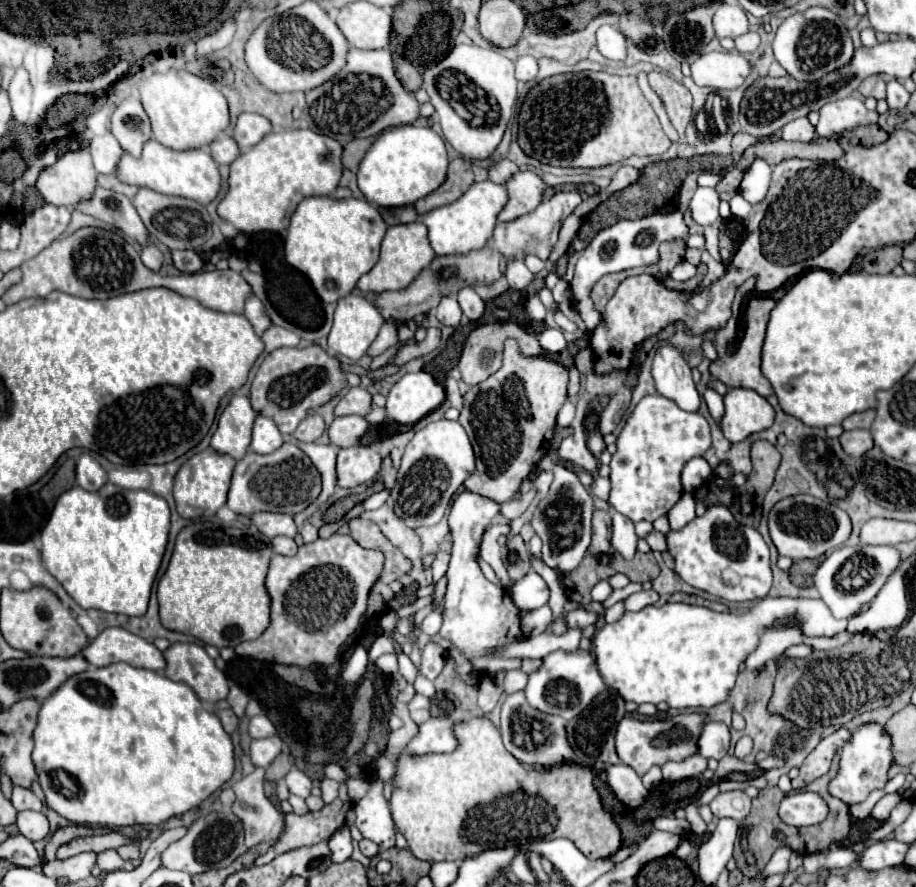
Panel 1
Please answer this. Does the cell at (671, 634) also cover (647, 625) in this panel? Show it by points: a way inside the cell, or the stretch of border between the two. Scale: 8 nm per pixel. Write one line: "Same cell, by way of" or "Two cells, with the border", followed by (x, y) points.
Same cell, by way of (659, 634)

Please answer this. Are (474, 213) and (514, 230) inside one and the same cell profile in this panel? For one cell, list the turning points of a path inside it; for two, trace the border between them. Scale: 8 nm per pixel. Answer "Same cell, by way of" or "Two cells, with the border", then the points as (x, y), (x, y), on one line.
Two cells, with the border (437, 256), (463, 255), (468, 254), (470, 251), (481, 249), (488, 242), (488, 239), (492, 236), (493, 228), (496, 226), (497, 222)

